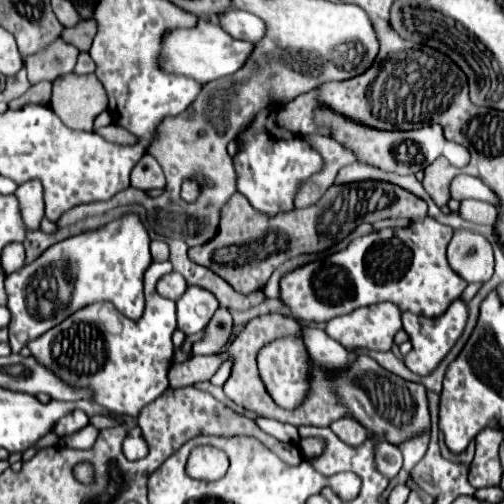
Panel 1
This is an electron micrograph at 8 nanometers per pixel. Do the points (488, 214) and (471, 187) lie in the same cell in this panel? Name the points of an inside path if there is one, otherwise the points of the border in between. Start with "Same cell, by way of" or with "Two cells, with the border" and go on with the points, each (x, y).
Two cells, with the border (461, 203), (463, 200), (466, 199), (475, 199), (482, 200), (483, 202), (488, 202), (489, 204), (498, 207)

